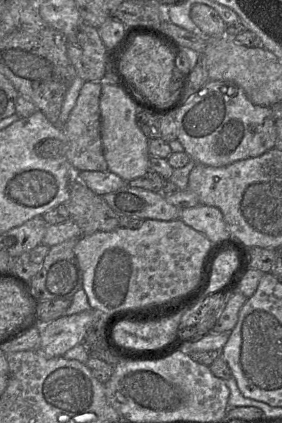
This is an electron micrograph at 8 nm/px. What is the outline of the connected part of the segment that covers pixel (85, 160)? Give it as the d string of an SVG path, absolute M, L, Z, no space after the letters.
M85 81L68 120L62 126L67 138L67 158L74 171L106 171L101 139L100 95L102 83Z

